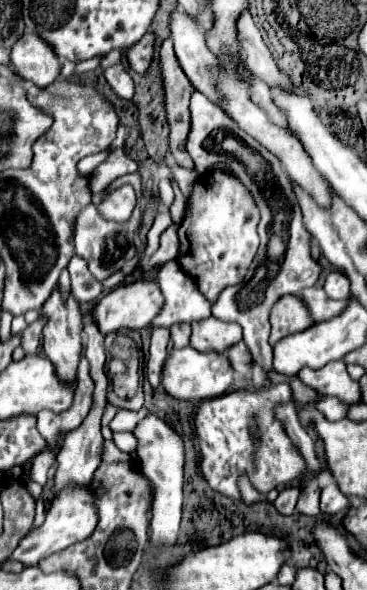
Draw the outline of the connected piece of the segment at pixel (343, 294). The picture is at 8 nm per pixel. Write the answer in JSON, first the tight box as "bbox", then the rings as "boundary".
{"bbox":[322,270,350,300],"boundary":[[[332,270],[326,274],[324,278],[324,284],[322,284],[324,292],[334,298],[334,300],[342,300],[342,298],[348,298],[350,296],[350,280],[344,272],[340,270]]]}

